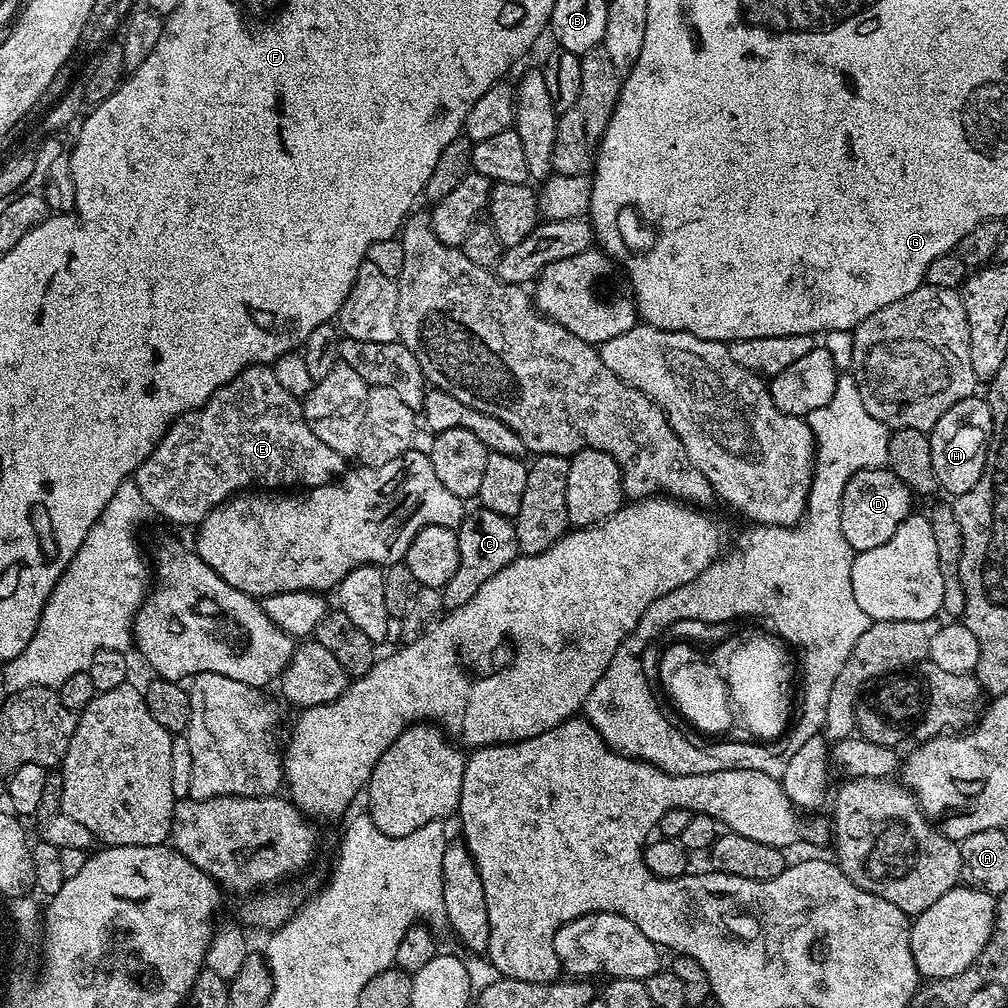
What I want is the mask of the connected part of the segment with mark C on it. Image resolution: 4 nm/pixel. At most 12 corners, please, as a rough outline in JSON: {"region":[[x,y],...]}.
{"region":[[476,506],[456,529],[445,609],[466,606],[518,555],[509,517]]}

